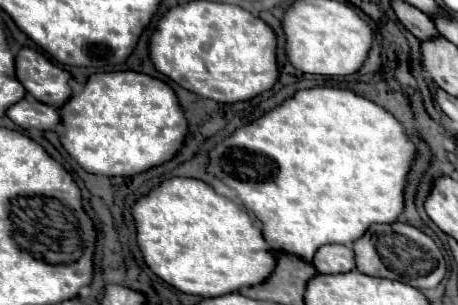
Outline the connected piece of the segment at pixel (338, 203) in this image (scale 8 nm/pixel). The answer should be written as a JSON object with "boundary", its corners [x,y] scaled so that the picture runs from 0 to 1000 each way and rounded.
{"boundary":[[[679,289],[679,295],[653,295],[644,315],[627,321],[614,348],[596,354],[566,393],[522,420],[504,452],[474,472],[474,485],[456,505],[456,518],[461,518],[456,564],[465,577],[474,577],[483,597],[491,597],[496,610],[504,610],[509,623],[517,623],[522,662],[539,682],[544,702],[552,702],[570,728],[574,774],[579,774],[579,787],[587,787],[587,800],[596,800],[600,820],[657,839],[662,852],[683,852],[688,826],[710,800],[766,807],[814,734],[858,734],[871,721],[871,708],[884,689],[884,610],[889,610],[893,557],[910,518],[910,485],[906,485],[902,459],[893,452],[889,426],[880,420],[880,407],[849,361],[828,348],[823,334],[810,334],[810,328],[784,315],[766,295],[749,295],[749,289]]]}

